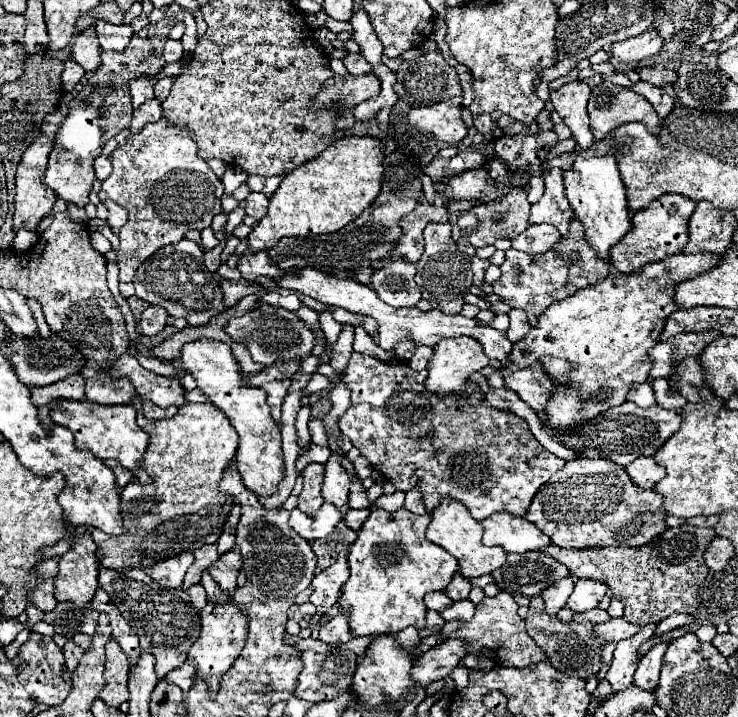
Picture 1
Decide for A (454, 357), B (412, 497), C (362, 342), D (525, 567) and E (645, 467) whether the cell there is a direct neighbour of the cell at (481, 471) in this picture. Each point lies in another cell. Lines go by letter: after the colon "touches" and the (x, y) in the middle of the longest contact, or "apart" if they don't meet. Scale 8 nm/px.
A: touches (435, 391)
B: touches (421, 495)
C: touches (374, 357)
D: apart
E: apart

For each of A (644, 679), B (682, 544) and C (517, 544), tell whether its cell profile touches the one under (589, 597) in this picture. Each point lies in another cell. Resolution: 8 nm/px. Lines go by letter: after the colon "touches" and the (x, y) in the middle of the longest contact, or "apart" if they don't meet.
A: apart
B: touches (594, 579)
C: apart

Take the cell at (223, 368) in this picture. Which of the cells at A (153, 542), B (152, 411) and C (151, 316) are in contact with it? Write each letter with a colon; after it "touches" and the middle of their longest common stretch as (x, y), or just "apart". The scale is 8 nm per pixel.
A: touches (229, 423)
B: apart
C: apart

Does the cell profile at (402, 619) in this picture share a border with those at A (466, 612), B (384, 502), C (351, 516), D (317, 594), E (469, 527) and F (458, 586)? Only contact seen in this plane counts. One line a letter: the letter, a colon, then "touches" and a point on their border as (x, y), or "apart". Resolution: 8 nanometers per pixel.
A: apart
B: touches (387, 511)
C: touches (365, 520)
D: touches (348, 574)
E: touches (440, 545)
F: touches (451, 579)

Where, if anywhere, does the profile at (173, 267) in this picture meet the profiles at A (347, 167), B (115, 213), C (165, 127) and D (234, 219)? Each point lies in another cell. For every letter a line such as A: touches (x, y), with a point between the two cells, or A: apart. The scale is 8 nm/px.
A: apart
B: apart
C: touches (154, 253)
D: apart

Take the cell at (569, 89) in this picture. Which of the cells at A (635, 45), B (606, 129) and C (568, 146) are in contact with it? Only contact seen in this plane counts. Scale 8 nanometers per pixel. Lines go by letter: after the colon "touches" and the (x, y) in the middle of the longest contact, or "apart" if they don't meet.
A: apart
B: touches (589, 116)
C: touches (574, 142)

